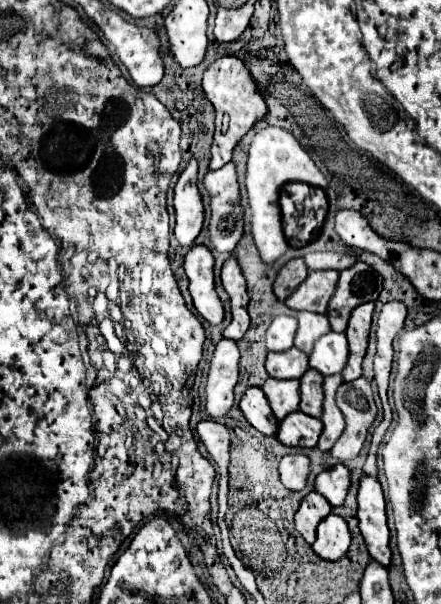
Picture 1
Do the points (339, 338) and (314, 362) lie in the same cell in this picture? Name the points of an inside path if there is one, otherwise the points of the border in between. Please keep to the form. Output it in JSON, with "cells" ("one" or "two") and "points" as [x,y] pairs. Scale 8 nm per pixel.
{"cells":"one","points":[[327,338],[322,349]]}

